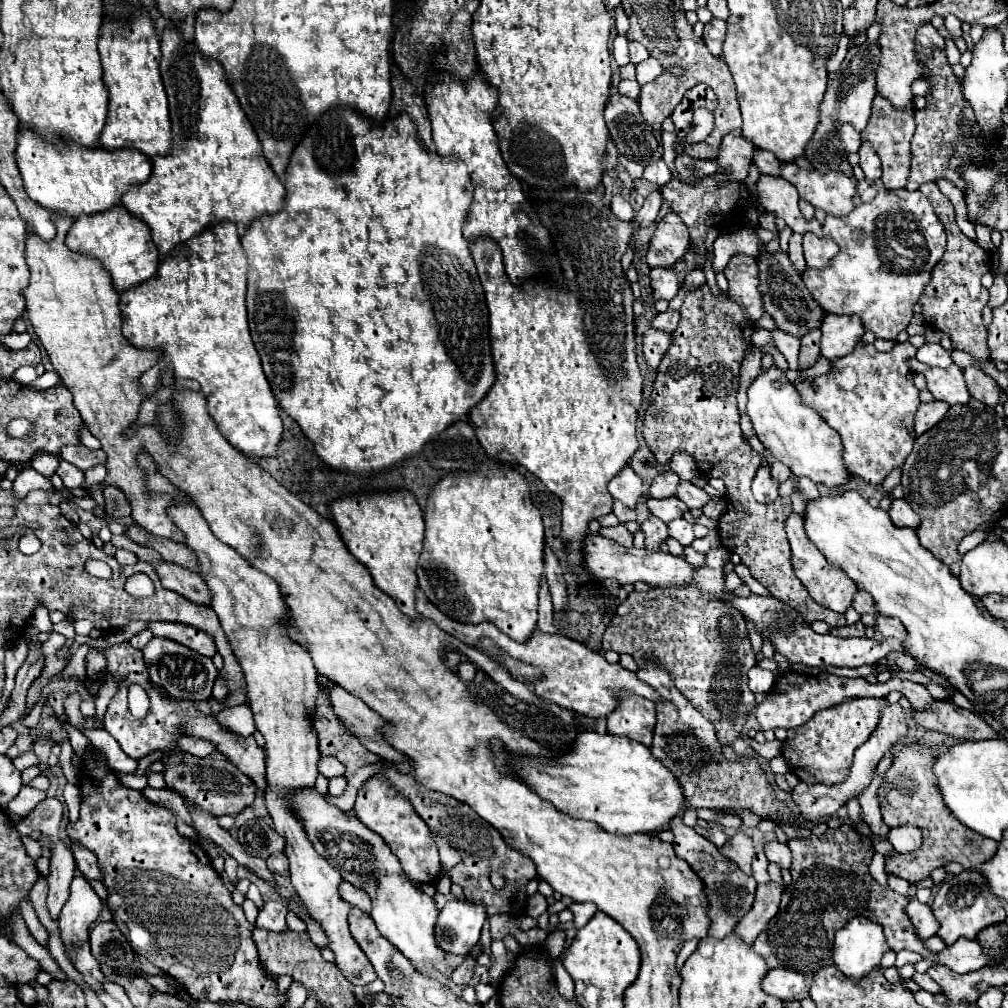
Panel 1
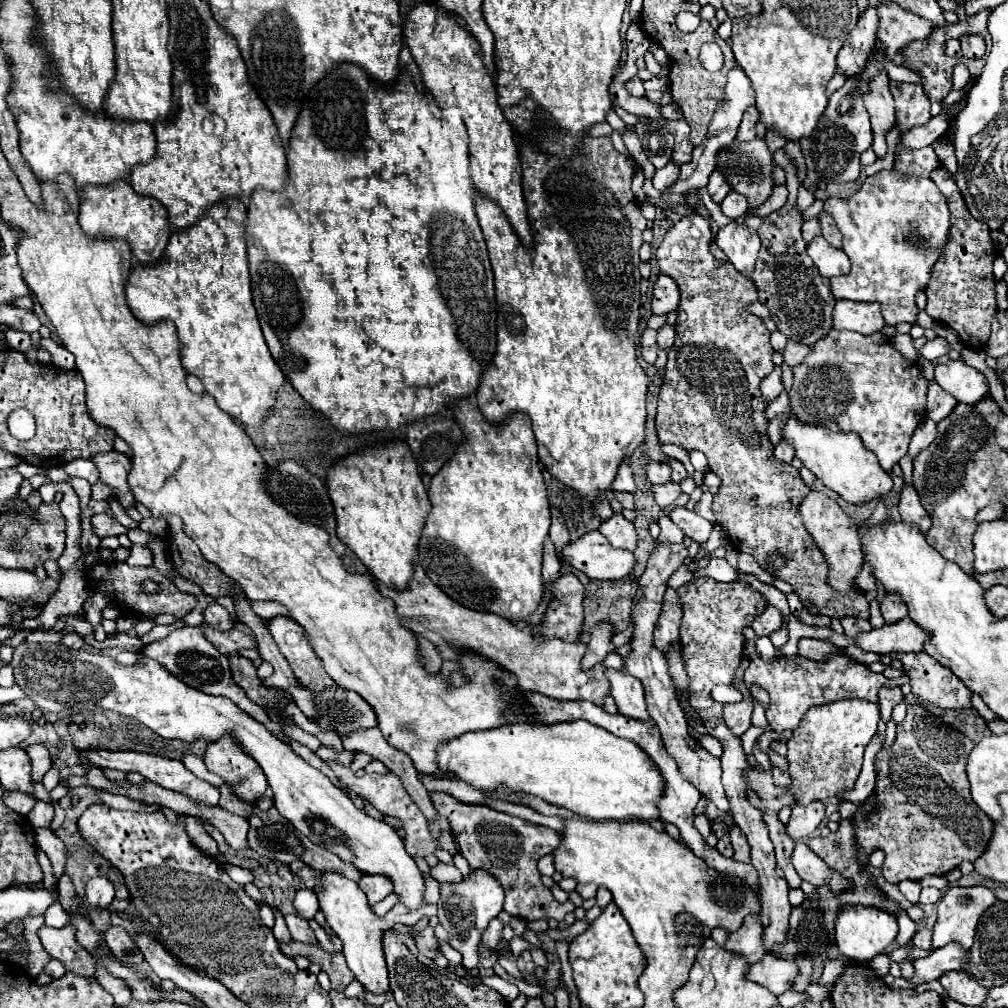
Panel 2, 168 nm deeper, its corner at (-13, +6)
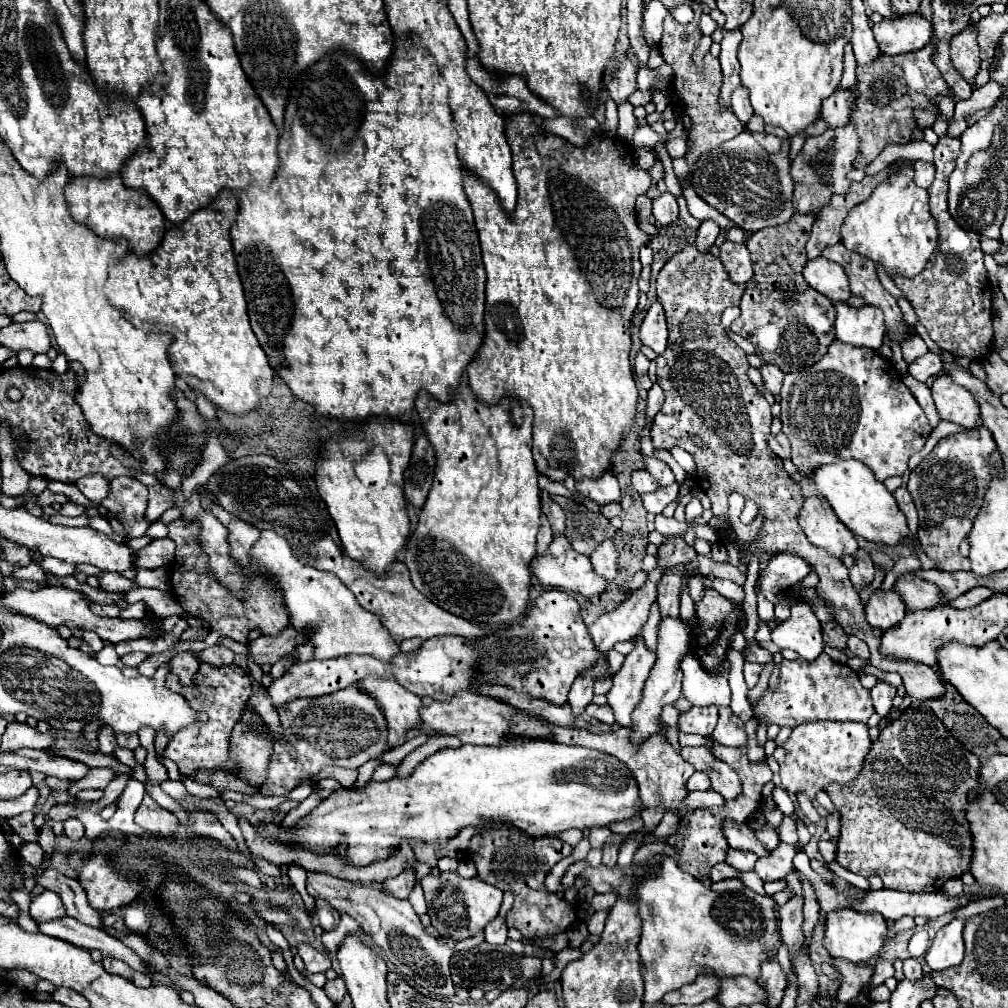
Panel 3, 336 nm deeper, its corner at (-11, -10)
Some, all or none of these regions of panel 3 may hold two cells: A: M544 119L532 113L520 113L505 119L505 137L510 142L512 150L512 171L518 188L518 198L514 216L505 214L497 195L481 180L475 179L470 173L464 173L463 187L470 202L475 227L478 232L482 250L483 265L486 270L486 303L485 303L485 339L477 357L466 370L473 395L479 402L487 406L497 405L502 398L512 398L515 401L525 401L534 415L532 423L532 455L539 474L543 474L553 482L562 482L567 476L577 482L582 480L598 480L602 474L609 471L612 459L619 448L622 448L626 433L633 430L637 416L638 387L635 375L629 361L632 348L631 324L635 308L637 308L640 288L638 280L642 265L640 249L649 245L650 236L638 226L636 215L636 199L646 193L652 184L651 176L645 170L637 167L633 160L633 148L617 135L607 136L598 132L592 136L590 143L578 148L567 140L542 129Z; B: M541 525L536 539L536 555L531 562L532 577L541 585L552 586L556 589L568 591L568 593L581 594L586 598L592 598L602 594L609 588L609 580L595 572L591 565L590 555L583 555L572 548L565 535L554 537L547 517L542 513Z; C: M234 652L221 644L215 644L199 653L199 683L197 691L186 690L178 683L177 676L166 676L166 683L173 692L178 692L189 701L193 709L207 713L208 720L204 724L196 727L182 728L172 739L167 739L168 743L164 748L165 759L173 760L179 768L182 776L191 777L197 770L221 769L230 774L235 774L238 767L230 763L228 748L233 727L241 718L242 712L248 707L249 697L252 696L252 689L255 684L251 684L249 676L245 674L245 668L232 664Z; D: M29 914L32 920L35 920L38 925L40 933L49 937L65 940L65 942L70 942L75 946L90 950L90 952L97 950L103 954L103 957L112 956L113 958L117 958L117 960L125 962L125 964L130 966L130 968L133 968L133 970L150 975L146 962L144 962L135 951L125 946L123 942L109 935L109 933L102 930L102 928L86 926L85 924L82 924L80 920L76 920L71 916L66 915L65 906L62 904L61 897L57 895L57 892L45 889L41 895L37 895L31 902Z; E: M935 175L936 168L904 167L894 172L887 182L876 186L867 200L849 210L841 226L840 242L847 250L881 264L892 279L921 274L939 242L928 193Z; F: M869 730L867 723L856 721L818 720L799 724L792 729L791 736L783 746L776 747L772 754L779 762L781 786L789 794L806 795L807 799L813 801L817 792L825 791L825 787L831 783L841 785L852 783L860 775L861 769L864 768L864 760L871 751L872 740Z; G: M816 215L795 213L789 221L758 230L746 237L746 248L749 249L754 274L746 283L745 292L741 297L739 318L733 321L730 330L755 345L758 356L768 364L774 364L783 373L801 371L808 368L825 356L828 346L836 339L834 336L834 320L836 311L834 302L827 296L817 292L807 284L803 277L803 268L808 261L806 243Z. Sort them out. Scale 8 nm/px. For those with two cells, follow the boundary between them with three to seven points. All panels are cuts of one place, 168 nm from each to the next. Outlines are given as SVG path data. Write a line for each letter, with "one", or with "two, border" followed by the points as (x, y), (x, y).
A: one
B: two, border (554, 537), (545, 552), (536, 555)
C: two, border (200, 663), (208, 662), (212, 665), (231, 664)
D: two, border (65, 915), (44, 921), (38, 925)
E: two, border (914, 169), (914, 182), (918, 186), (927, 189)
F: one
G: one

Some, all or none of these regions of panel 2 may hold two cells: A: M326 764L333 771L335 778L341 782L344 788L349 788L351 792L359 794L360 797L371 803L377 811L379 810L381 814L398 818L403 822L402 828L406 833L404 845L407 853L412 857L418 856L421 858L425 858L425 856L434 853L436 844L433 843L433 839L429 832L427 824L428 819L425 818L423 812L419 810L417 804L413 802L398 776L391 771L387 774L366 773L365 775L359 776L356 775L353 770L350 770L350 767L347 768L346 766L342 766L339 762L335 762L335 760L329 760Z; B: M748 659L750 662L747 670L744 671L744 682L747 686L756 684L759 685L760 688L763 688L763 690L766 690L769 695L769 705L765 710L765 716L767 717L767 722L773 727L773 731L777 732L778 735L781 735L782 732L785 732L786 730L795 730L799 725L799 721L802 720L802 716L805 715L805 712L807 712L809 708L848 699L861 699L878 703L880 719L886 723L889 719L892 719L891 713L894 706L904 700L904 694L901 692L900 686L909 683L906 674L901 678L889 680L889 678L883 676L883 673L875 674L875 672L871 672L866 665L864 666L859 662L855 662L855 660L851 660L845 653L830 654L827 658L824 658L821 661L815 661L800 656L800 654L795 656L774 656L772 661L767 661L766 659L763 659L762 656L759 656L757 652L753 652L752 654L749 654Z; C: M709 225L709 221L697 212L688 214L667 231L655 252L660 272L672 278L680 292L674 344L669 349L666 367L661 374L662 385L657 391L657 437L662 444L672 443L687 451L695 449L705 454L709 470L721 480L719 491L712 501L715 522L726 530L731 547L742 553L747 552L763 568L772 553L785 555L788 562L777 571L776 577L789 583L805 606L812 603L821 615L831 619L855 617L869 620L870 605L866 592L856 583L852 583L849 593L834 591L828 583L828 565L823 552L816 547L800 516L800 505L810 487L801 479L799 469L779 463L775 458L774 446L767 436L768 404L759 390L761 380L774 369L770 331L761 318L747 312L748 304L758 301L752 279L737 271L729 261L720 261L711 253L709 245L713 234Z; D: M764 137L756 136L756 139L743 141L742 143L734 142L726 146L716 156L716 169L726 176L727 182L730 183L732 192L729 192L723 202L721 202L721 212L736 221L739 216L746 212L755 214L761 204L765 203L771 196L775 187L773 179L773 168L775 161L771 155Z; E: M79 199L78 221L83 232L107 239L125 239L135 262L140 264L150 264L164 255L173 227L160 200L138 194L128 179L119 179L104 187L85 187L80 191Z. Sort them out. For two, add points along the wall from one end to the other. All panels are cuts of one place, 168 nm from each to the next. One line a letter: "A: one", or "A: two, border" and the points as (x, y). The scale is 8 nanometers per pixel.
A: one
B: two, border (899, 687), (897, 685), (885, 684), (877, 693), (878, 702)
C: one
D: two, border (732, 191), (736, 191), (746, 199), (747, 211)
E: one

